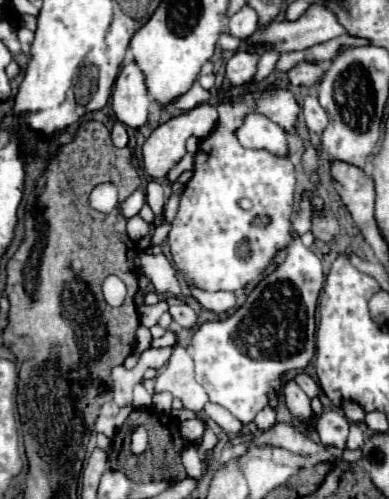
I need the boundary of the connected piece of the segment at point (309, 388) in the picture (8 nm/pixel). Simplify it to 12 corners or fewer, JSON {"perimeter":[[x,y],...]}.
{"perimeter":[[297,374],[295,382],[303,388],[303,392],[313,398],[323,398],[323,390],[319,384],[307,376]]}

